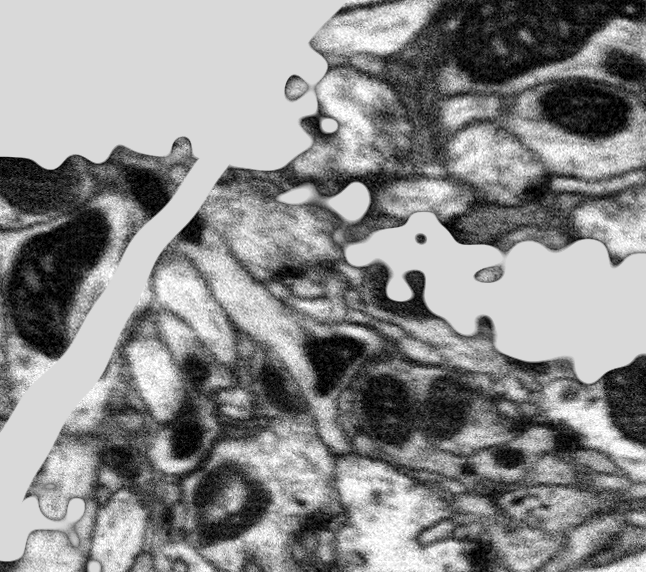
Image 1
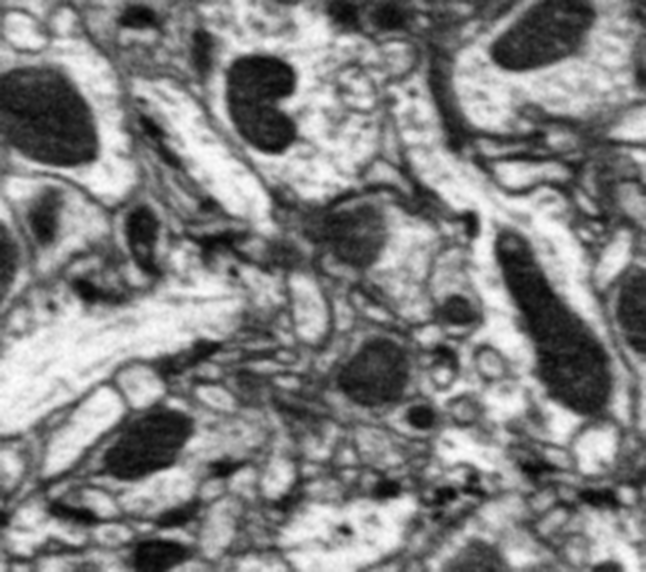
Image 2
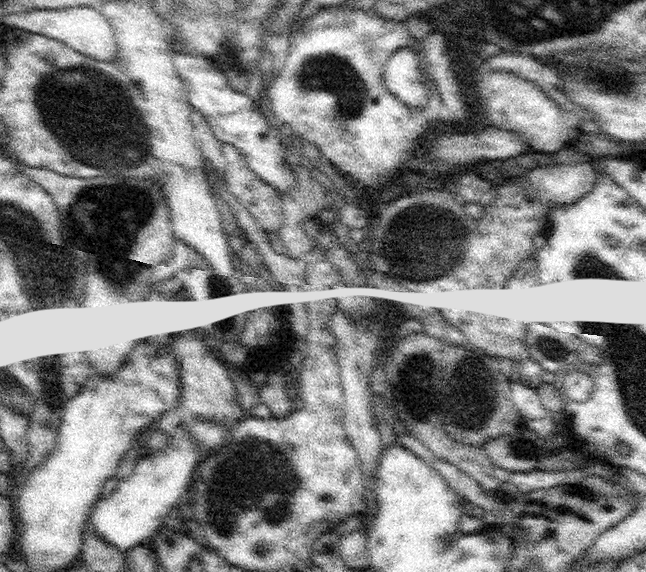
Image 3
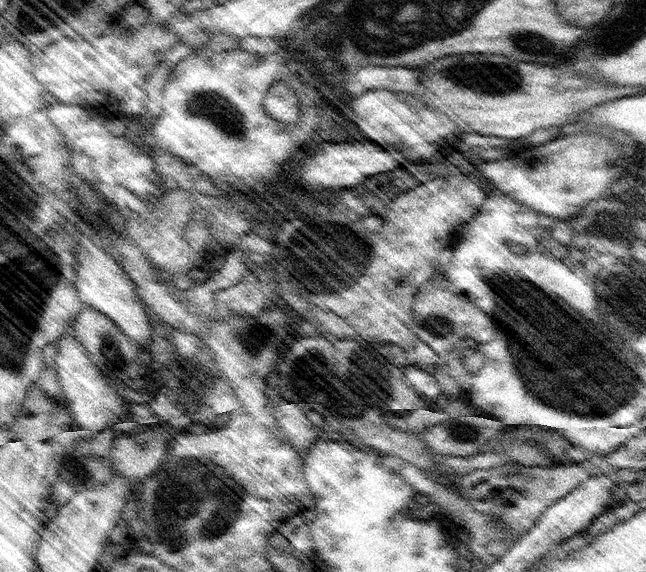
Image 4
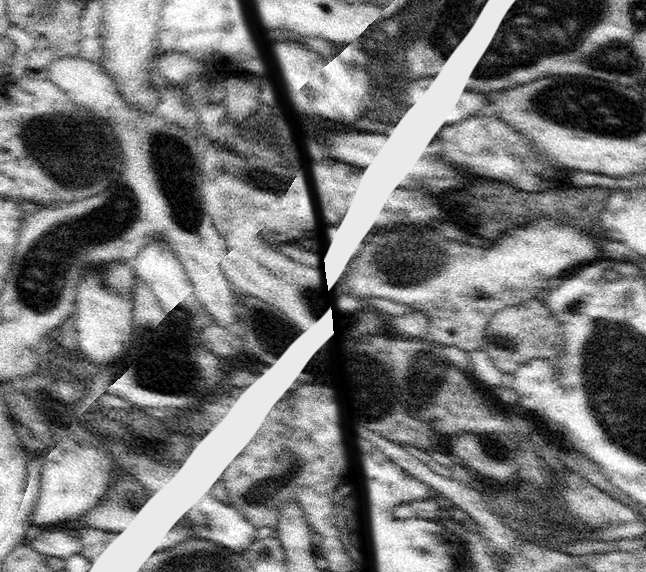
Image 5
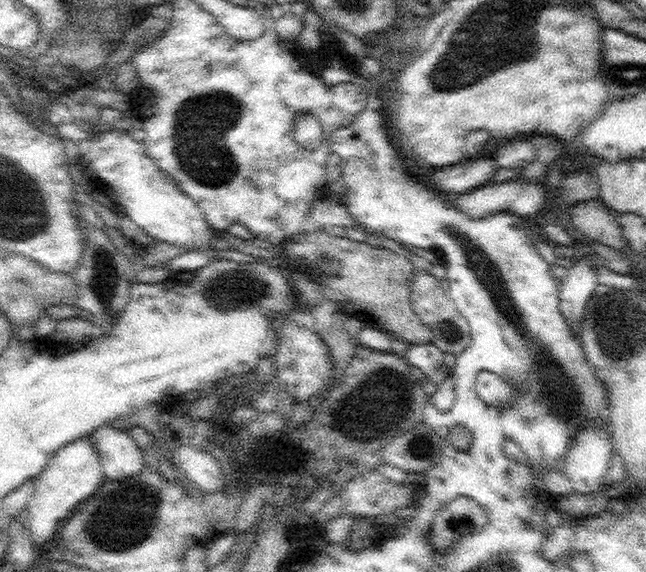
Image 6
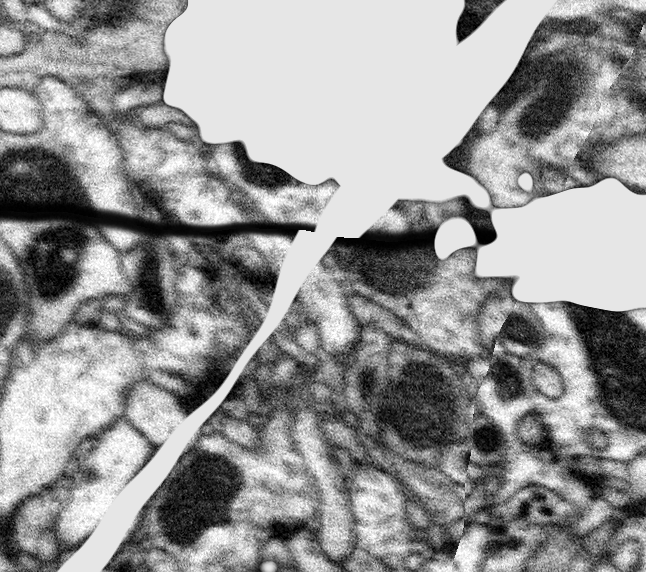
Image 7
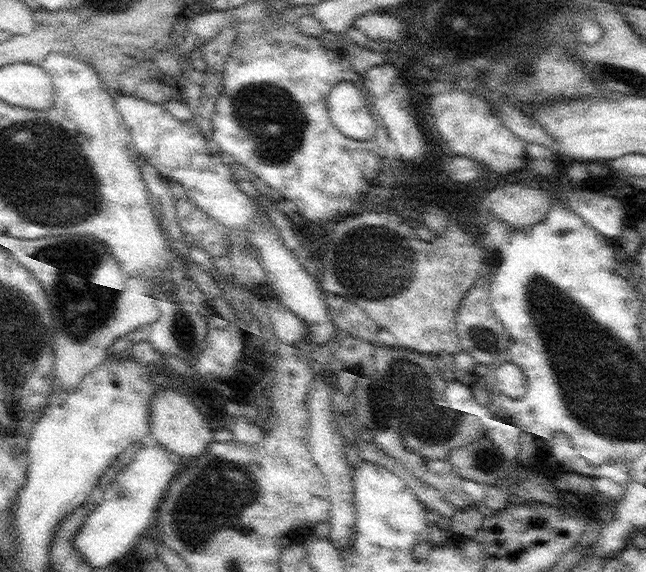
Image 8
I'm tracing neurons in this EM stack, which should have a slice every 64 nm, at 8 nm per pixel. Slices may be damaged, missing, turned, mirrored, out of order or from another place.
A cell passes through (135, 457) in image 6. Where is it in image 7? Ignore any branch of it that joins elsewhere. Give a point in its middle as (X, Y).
(159, 415)

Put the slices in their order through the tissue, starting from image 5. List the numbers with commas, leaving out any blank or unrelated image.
5, 1, 4, 3, 8, 7, 2, 6

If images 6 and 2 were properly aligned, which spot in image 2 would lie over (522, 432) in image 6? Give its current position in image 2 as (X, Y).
(529, 408)

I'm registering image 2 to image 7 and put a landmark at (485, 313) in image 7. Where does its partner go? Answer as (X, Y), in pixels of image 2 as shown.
(437, 280)

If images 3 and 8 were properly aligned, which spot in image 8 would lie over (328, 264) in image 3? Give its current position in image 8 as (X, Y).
(281, 288)

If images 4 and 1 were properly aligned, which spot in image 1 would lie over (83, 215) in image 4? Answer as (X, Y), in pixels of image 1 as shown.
(133, 192)

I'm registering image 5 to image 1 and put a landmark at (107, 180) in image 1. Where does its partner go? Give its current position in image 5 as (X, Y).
(144, 161)

